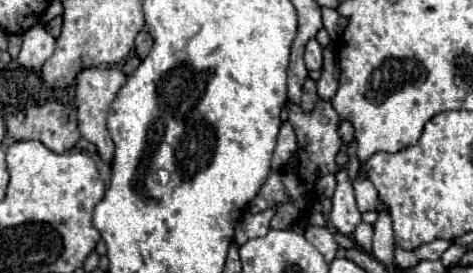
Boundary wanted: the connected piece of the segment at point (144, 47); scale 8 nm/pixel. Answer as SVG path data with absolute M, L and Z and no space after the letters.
M143 30L143 32L137 36L137 40L135 40L135 52L137 52L137 56L143 60L143 58L149 54L151 46L153 46L153 38L149 36L149 32Z

